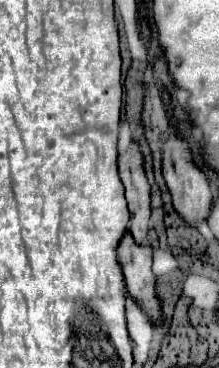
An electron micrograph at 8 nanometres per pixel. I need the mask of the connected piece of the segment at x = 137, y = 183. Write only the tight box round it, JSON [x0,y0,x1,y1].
[118,144,150,244]

